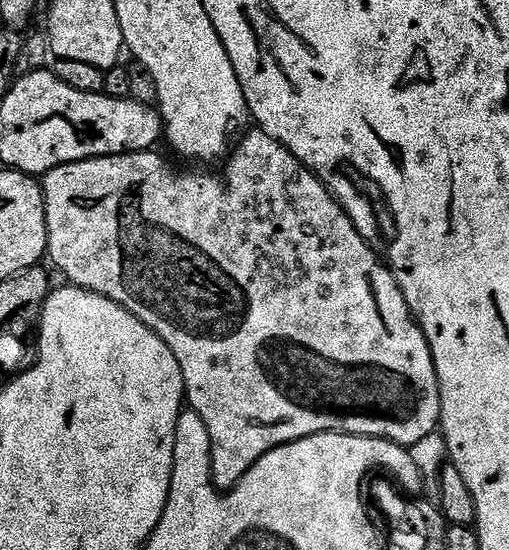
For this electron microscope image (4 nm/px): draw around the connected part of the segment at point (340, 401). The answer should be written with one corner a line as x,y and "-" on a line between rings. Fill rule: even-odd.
258,127
253,128
253,133
247,133
245,132
239,138
239,141
241,140
240,146
238,146
238,141
235,148
231,150
230,156
227,158
227,161
229,160
228,166
225,167
224,174
221,177
216,173
179,173
166,158
159,157
156,151
119,153
113,157
91,157
85,161
75,161
69,165
59,165
56,169
43,174
42,177
44,206
46,207
46,231
48,232
47,256
50,261
52,257
51,264
55,268
64,271
73,286
89,289
91,293
109,297
114,303
118,303
126,311
130,311
130,315
134,315
142,323
146,323
146,327
150,327
156,332
170,347
170,351
174,351
174,359
178,359
178,367
182,367
184,396
187,404
190,406
191,412
198,414
202,419
202,423
206,423
206,431
210,431
210,439
212,440
212,485
223,494
230,492
243,479
246,471
250,471
250,467
254,467
254,463
258,463
258,459
262,459
262,455
266,455
272,449
289,445
291,441
306,439
315,433
345,433
355,437
373,437
374,439
389,441
395,445
411,447
418,443
420,439
425,439
431,433
437,432
440,424
440,392
438,391
438,375
434,371
432,348
430,343
426,343
426,335
416,324
416,319
413,317
410,307
400,290
400,284
396,282
394,275
384,264
380,254
370,248
366,243
366,239
362,239
362,235
358,235
350,215
346,215
346,211
336,202
336,198
333,197
331,191
295,155
290,151
286,151
286,147
282,147
282,143
278,143

